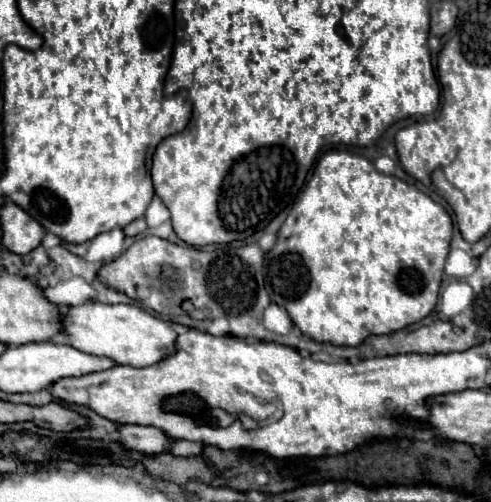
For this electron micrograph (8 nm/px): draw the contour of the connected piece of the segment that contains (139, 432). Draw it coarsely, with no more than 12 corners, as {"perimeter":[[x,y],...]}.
{"perimeter":[[119,424],[125,450],[159,454],[169,440],[153,426]]}

